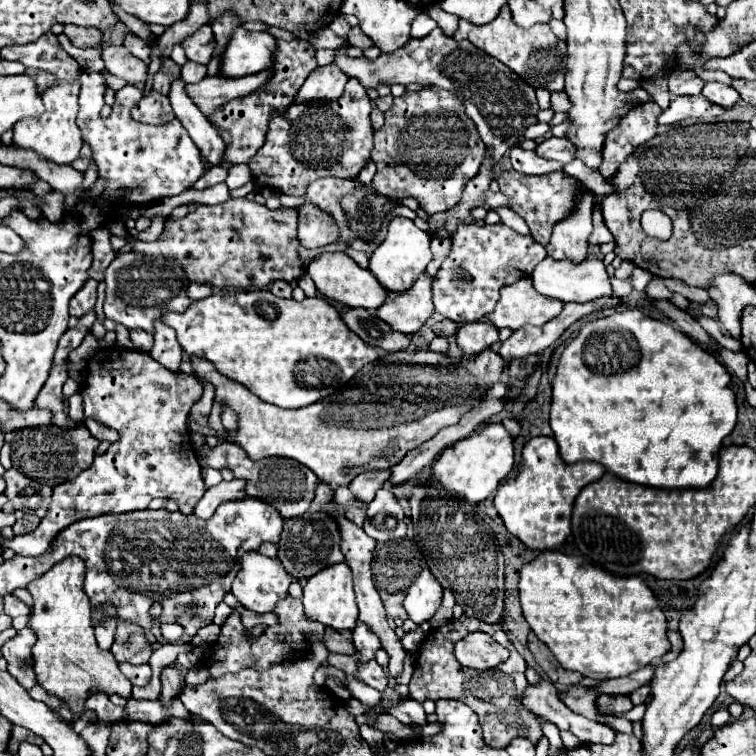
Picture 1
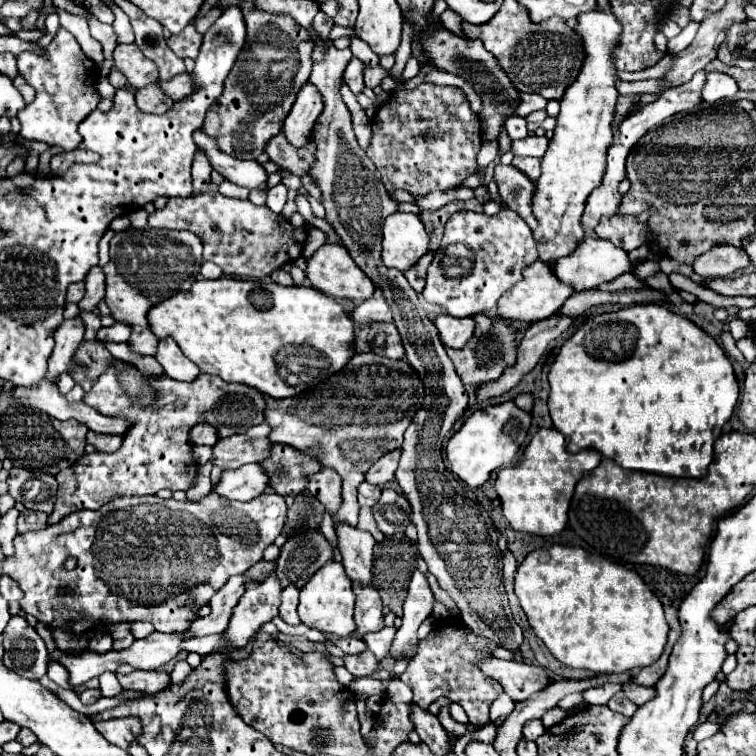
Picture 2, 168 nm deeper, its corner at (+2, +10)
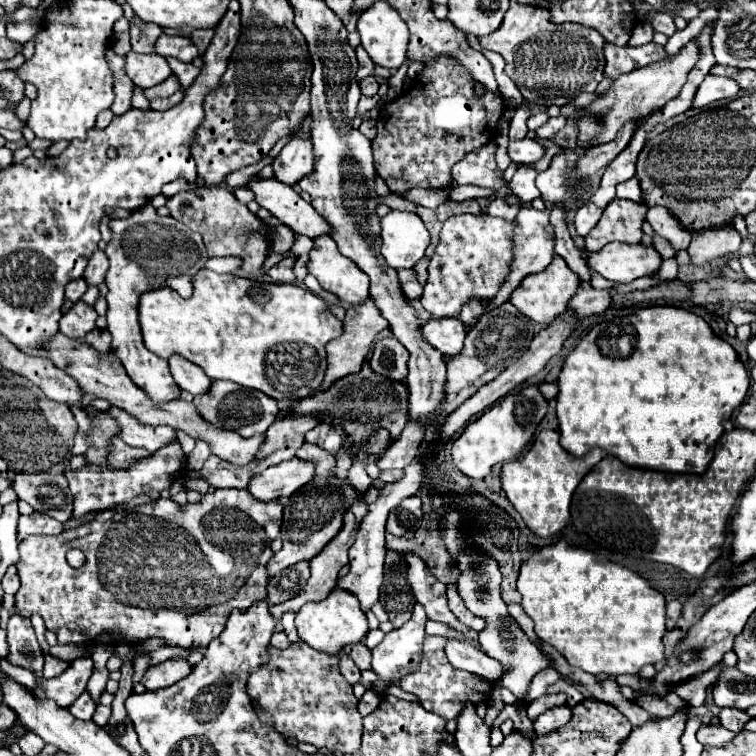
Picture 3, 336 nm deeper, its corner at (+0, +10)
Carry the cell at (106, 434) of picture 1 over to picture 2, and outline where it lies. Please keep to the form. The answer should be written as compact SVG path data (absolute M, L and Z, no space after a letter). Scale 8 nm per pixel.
M89 431L89 433L87 433L87 441L89 441L91 445L95 445L99 451L113 453L113 451L117 451L119 445L121 445L121 435L101 435L101 433Z

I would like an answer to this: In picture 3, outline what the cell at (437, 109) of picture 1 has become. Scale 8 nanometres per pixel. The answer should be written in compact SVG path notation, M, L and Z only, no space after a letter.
M437 57L435 61L429 61L423 71L425 81L419 77L419 81L397 97L395 101L389 101L381 107L379 119L377 119L377 137L373 139L373 159L377 173L385 179L387 187L393 193L403 195L405 191L413 187L425 187L425 189L443 189L451 185L451 167L461 161L469 151L483 147L493 135L497 127L497 109L503 113L503 97L499 93L485 91L481 97L475 95L475 79L451 57Z

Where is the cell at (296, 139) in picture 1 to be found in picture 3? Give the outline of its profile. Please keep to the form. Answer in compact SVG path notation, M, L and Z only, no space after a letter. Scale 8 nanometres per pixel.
M359 45L357 49L357 59L359 59L359 71L357 71L357 79L363 79L363 77L367 77L372 75L375 64L372 62L371 57L365 53L365 49Z

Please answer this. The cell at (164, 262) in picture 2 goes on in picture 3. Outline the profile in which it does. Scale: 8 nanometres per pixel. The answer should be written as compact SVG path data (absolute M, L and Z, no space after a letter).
M147 203L135 211L127 219L111 219L111 241L107 243L107 257L111 261L111 267L107 269L105 283L109 287L107 293L107 331L111 333L111 351L121 359L127 375L139 389L143 389L151 401L155 403L169 403L179 399L179 387L175 385L169 363L161 357L155 357L145 345L141 337L139 317L137 317L137 305L139 295L159 287L169 285L175 289L181 297L191 295L191 277L201 271L207 263L207 249L203 245L203 239L199 233L187 229L187 225L175 221L173 217L161 217L157 209Z

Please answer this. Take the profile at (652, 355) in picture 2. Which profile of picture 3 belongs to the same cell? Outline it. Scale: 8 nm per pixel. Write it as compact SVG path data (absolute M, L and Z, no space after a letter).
M653 305L653 307L641 307L631 315L617 315L609 321L597 323L573 349L573 353L565 359L563 371L557 379L559 395L557 395L557 419L559 419L559 433L561 433L561 447L569 451L575 457L581 457L591 447L601 447L605 453L621 459L625 465L631 467L643 467L643 469L655 469L655 471L671 471L671 473L697 473L701 475L711 459L713 459L713 447L717 439L723 435L723 421L731 417L733 409L737 409L749 389L749 373L745 365L741 363L737 351L721 337L713 333L709 323L685 309L671 307L671 305Z

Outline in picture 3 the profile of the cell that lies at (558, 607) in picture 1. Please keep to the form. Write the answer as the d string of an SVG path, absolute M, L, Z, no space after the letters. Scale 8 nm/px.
M547 545L533 553L519 571L521 607L535 623L543 643L555 647L569 665L591 675L635 675L643 665L663 659L666 599L647 579L631 569L595 557L593 551L567 545Z

